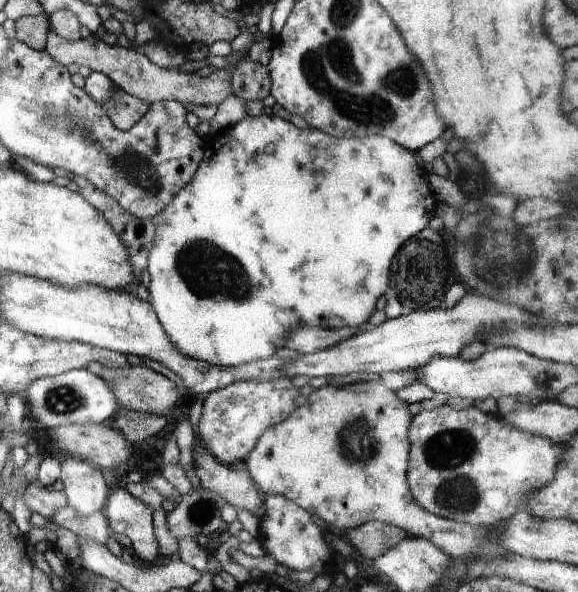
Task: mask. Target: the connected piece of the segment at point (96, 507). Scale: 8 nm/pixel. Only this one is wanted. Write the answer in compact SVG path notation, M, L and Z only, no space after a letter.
M67 457L61 465L67 505L82 516L104 512L110 492L102 473L78 458Z

